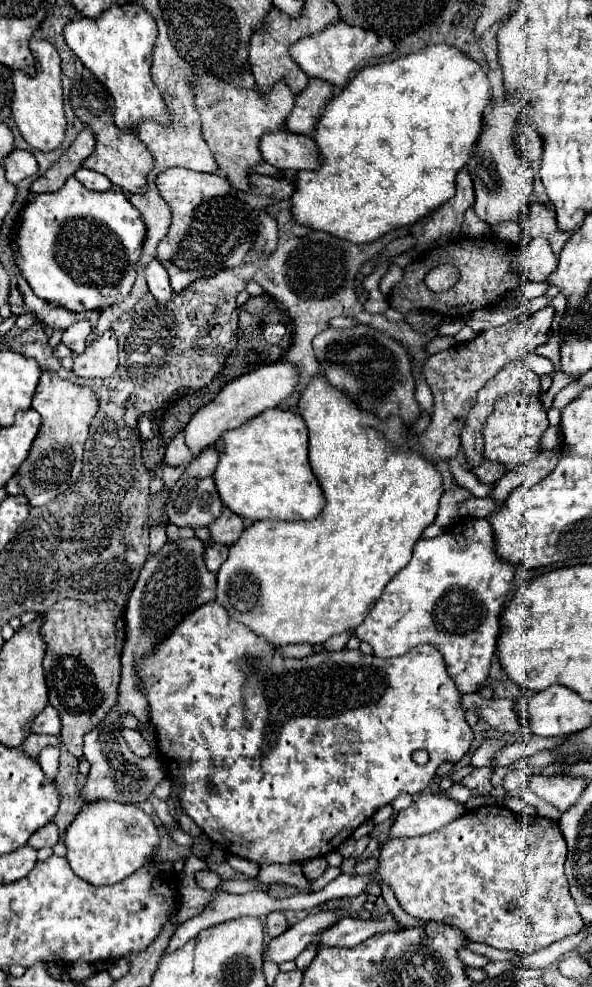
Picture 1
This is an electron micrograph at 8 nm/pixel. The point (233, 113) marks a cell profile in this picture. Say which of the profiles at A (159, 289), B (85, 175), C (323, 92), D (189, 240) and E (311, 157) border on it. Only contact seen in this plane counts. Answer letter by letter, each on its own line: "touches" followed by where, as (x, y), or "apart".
A: apart
B: apart
C: touches (290, 111)
D: touches (238, 187)
E: touches (261, 140)

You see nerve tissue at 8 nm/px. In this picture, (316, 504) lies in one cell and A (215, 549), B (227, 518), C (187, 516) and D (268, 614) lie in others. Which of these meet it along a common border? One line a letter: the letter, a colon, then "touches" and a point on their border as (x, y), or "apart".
A: apart
B: touches (237, 514)
C: touches (214, 477)
D: touches (315, 477)

